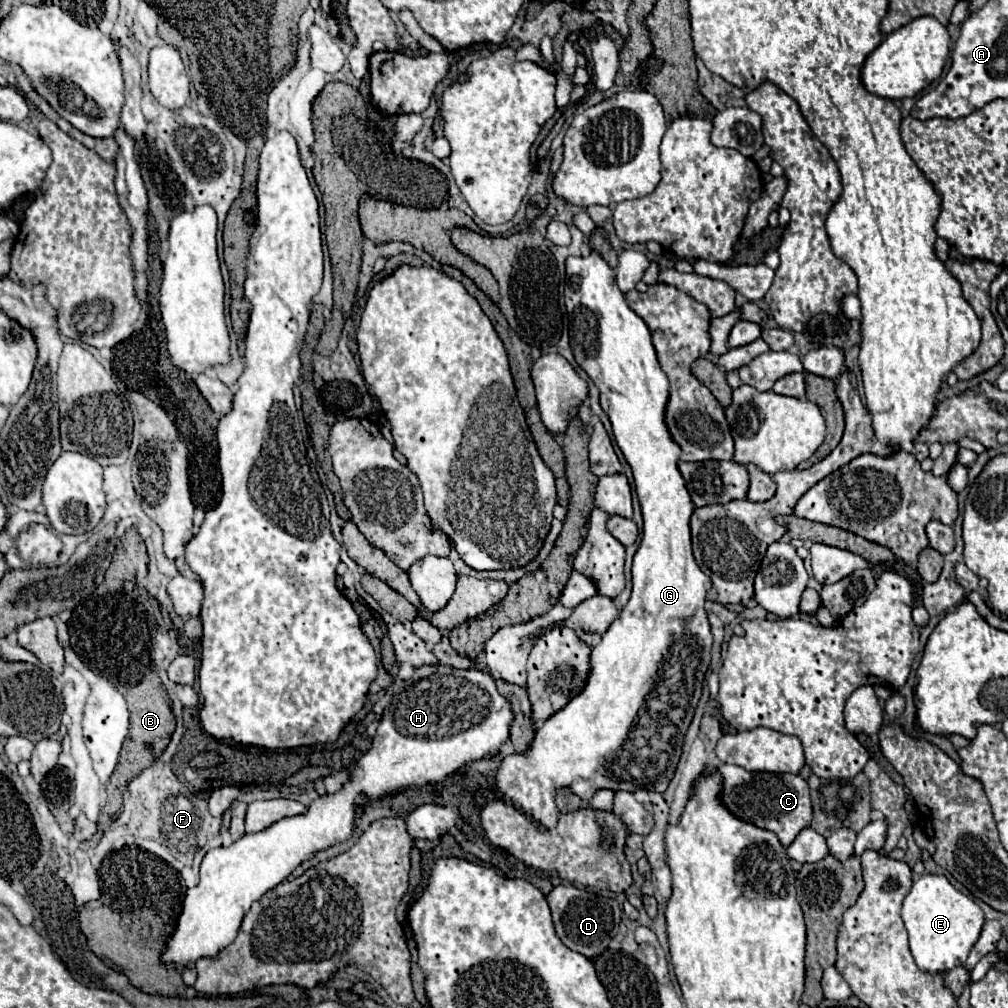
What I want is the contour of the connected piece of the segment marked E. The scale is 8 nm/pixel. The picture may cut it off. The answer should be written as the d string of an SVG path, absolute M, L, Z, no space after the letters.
M922 875L918 881L914 881L908 897L904 899L902 921L908 929L910 951L916 959L916 965L922 971L938 973L966 963L970 947L980 937L984 913L974 899L954 889L944 875Z

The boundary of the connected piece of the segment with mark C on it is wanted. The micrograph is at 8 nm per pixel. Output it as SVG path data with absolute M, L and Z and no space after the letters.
M720 765L718 771L724 779L722 799L726 801L728 809L750 821L762 829L774 831L784 847L788 847L796 835L806 829L812 821L812 803L810 803L810 787L800 775L784 773L748 773L738 765Z

